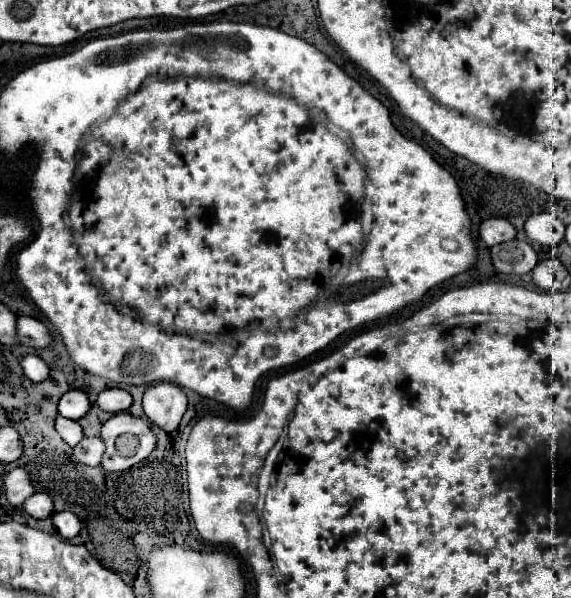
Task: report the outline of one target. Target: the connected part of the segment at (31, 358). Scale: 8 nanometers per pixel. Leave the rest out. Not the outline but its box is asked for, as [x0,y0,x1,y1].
[20,354,50,382]

